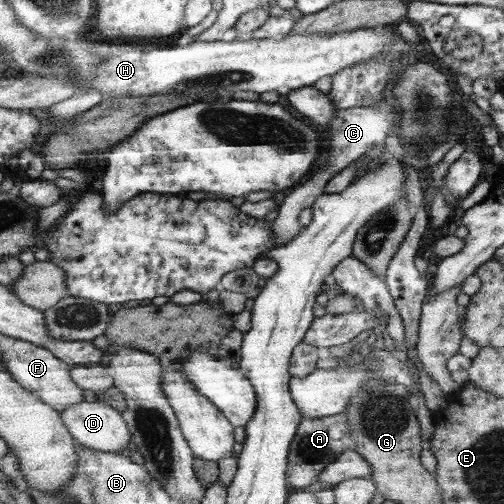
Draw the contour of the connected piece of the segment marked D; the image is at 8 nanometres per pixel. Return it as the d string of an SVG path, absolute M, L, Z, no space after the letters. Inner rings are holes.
M103 400L83 401L81 404L66 408L62 412L62 419L80 445L97 451L121 452L123 448L129 446L129 442L133 439L130 425L123 413Z

